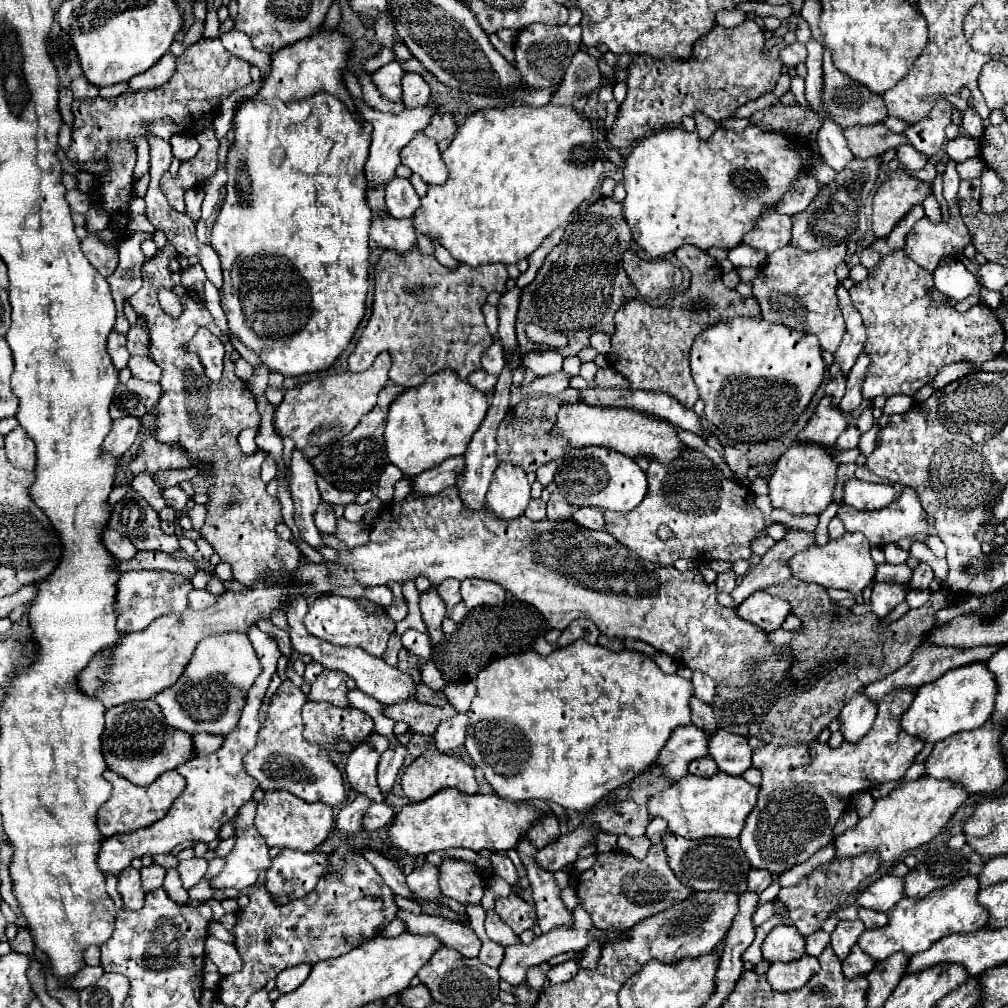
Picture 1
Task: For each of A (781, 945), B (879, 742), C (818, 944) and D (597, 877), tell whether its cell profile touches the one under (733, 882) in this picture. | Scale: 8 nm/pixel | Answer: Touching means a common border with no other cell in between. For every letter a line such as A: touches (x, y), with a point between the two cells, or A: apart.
A: apart
B: touches (744, 853)
C: apart
D: touches (672, 870)

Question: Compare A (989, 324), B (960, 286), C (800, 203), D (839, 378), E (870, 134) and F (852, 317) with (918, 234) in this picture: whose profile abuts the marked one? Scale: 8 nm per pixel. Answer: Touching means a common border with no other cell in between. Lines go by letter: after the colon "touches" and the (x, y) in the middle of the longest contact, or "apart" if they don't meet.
A: touches (916, 262)
B: touches (942, 258)
C: apart
D: apart
E: apart
F: apart

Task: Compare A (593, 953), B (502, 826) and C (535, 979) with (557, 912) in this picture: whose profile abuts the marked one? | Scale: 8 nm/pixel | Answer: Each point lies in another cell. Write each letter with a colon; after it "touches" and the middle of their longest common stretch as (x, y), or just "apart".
A: apart
B: touches (519, 840)
C: apart

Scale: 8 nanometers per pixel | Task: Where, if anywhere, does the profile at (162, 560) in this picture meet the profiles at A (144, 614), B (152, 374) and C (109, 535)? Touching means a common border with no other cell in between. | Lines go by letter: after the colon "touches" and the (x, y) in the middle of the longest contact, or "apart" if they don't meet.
A: touches (150, 569)
B: apart
C: touches (128, 559)

